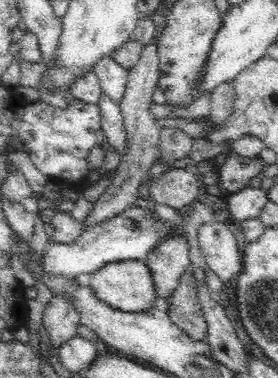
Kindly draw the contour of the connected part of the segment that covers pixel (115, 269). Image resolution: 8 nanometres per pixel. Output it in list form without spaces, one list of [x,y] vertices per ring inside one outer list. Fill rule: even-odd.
[[[117,261],[103,265],[90,276],[90,288],[99,301],[105,302],[115,309],[129,313],[140,312],[153,307],[155,285],[150,268],[145,261]]]

